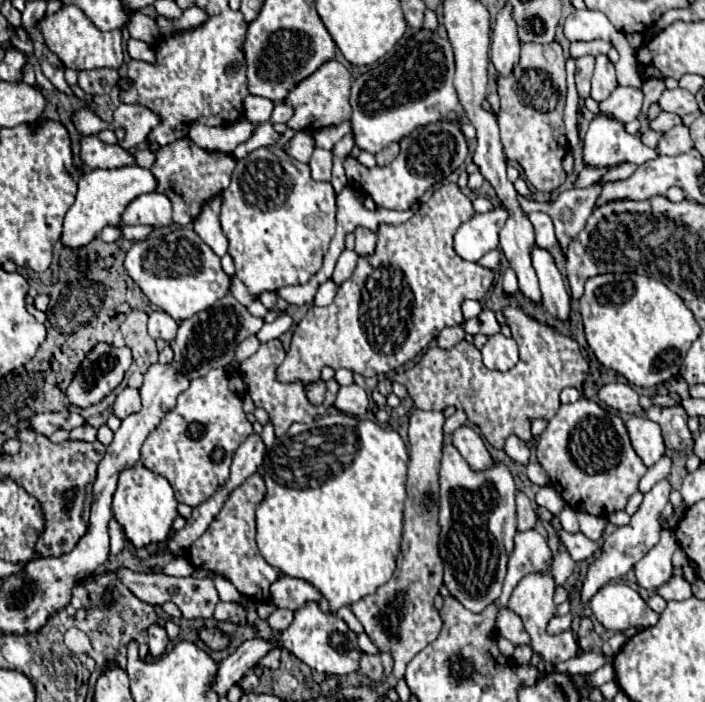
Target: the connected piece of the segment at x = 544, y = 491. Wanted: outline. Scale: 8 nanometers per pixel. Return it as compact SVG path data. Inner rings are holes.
M541 487L537 491L537 499L535 501L537 501L539 507L545 507L553 515L559 515L567 507L567 503L563 501L563 497L553 487Z

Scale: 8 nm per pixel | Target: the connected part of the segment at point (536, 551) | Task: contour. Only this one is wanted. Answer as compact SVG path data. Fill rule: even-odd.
M517 531L515 547L509 555L507 563L507 577L503 585L503 593L499 597L501 605L507 605L513 587L521 581L523 575L531 571L549 571L551 565L543 565L543 537L535 531Z

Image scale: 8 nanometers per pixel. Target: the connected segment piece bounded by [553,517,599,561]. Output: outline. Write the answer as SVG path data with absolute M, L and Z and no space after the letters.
M553 517L553 527L557 531L557 535L563 539L563 543L567 543L567 549L571 553L571 557L575 561L585 561L585 559L591 559L595 553L597 553L597 543L593 539L587 539L583 533L579 535L571 535L571 533L565 533L559 525L559 519Z

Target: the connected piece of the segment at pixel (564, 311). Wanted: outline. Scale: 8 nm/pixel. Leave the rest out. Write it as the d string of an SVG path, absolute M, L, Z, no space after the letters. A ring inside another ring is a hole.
M533 245L531 247L531 261L533 261L535 273L539 277L539 287L541 287L543 303L545 303L547 311L557 319L569 319L571 297L565 291L561 273L553 261L553 255L547 249Z

